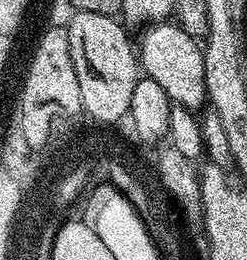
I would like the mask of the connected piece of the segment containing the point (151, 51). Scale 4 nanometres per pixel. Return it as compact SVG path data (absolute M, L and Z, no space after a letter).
M154 23L146 31L142 37L142 45L140 41L141 72L160 83L173 104L183 105L185 109L193 111L201 110L206 101L203 46L176 23Z

